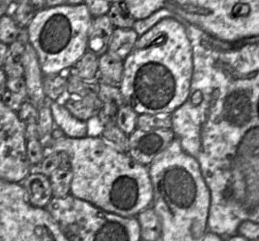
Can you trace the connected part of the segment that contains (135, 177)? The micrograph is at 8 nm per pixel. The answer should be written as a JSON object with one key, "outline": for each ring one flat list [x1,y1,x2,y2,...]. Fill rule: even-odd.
{"outline":[[101,136,62,139,47,142,43,147,44,157,66,152,71,159,72,180,70,194,79,199,122,217,137,216,151,207,153,185,148,166,136,162,127,153,118,152,107,144]]}

